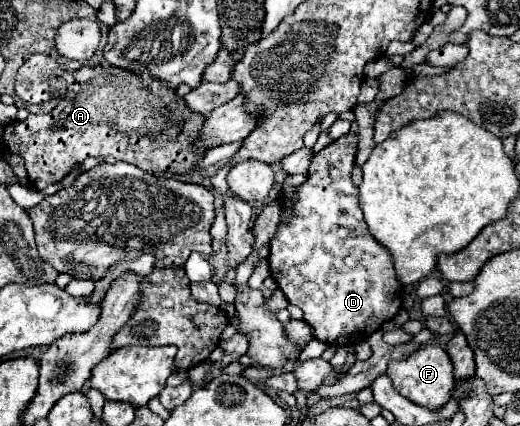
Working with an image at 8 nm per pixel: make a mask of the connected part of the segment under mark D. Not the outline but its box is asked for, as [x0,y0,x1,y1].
[268,132,402,346]

